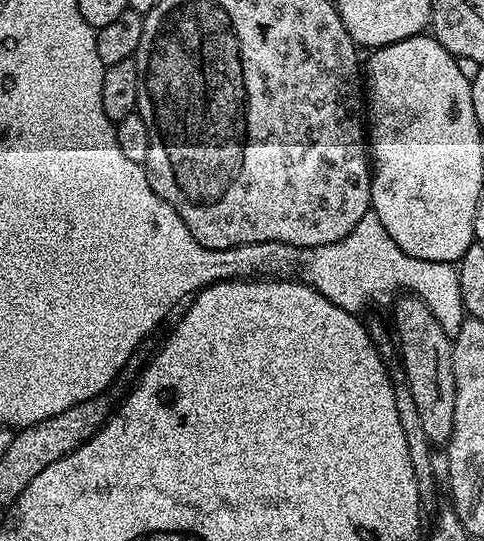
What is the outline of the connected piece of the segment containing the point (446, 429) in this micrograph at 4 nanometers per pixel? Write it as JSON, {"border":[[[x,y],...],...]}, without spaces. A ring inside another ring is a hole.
{"border":[[[402,294],[393,301],[393,304],[394,328],[398,331],[402,368],[406,371],[404,384],[411,390],[417,413],[421,417],[421,425],[424,426],[424,433],[431,445],[445,446],[450,443],[452,422],[456,414],[456,378],[452,370],[452,354],[454,353],[452,337],[446,333],[444,326],[440,326],[440,322],[436,322],[436,314],[428,310],[428,306],[420,297]]]}

